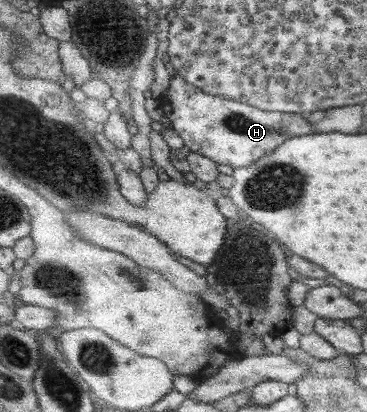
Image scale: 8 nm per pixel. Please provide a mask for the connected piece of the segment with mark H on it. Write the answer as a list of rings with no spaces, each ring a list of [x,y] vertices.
[[[179,74],[170,83],[169,89],[158,101],[159,108],[171,121],[173,129],[190,151],[203,154],[232,169],[250,166],[278,149],[286,140],[314,132],[305,114],[260,110],[260,107],[235,99],[206,94]]]

